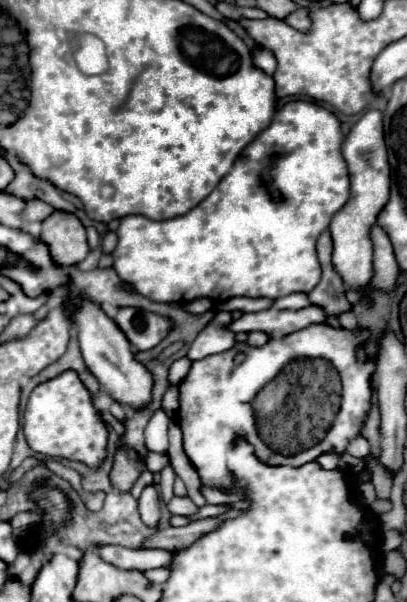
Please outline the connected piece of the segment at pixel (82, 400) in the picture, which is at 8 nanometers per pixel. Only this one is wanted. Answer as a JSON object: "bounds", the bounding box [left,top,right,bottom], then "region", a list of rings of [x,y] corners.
{"bounds":[23,370,109,470],"region":[[[65,370],[59,376],[35,386],[23,418],[23,432],[27,444],[35,452],[53,458],[65,458],[71,462],[81,462],[91,470],[101,468],[101,464],[105,462],[109,430],[93,404],[91,392],[79,380],[75,370]]]}

